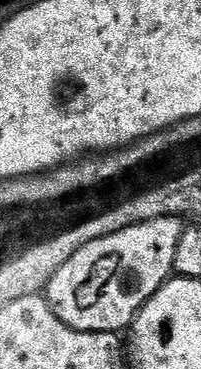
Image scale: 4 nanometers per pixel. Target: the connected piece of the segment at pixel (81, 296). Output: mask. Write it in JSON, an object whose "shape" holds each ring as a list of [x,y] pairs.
{"shape":[[[160,218],[147,220],[143,224],[135,224],[131,228],[123,228],[123,232],[115,232],[106,238],[91,240],[55,276],[51,276],[49,285],[43,291],[43,297],[50,308],[67,324],[76,330],[91,332],[121,332],[121,329],[132,327],[133,320],[145,307],[145,302],[155,296],[155,292],[164,282],[169,281],[175,264],[175,247],[179,244],[179,236],[183,229],[182,219]]]}

